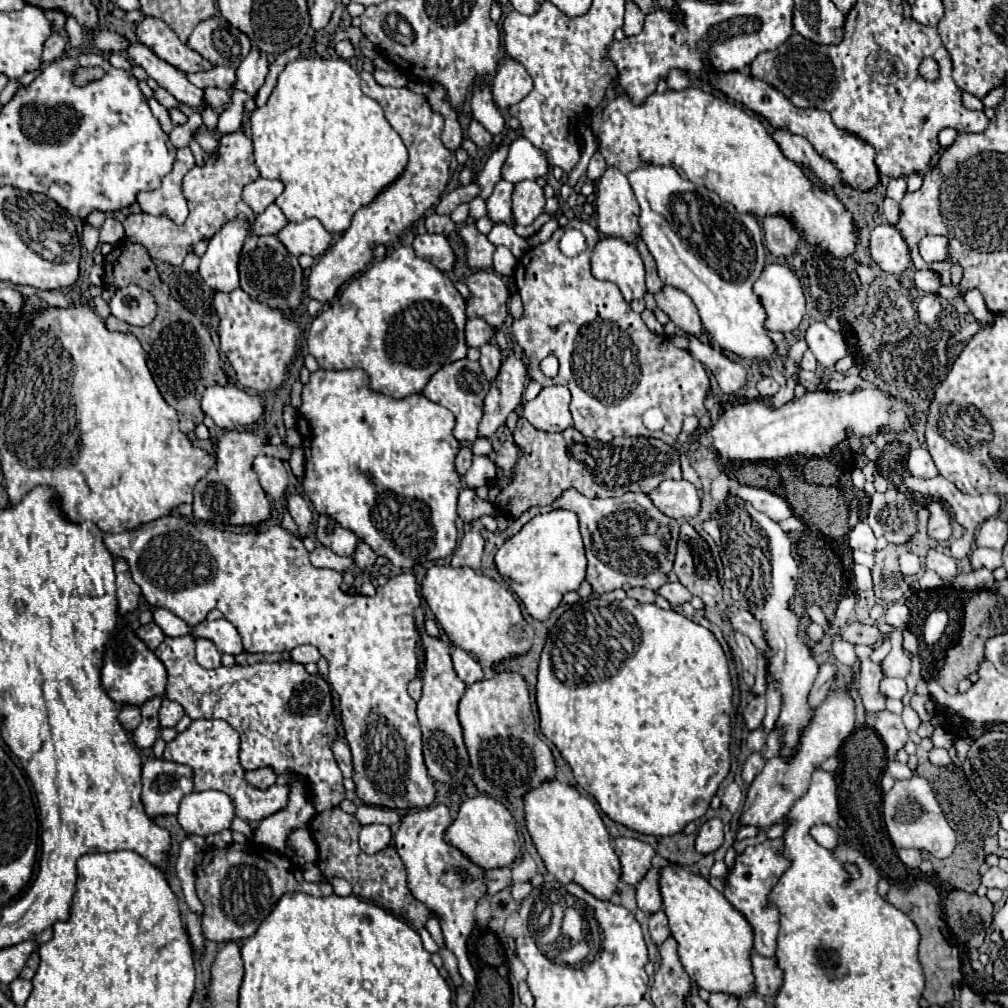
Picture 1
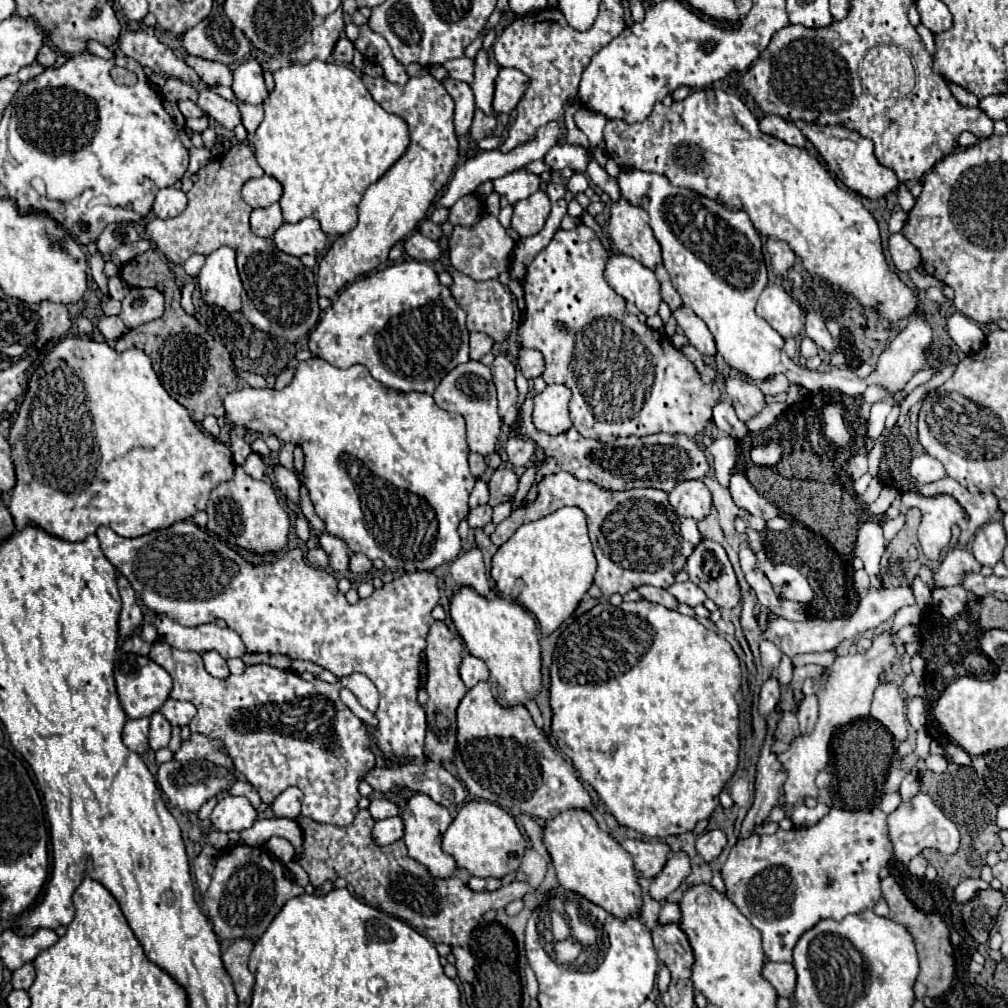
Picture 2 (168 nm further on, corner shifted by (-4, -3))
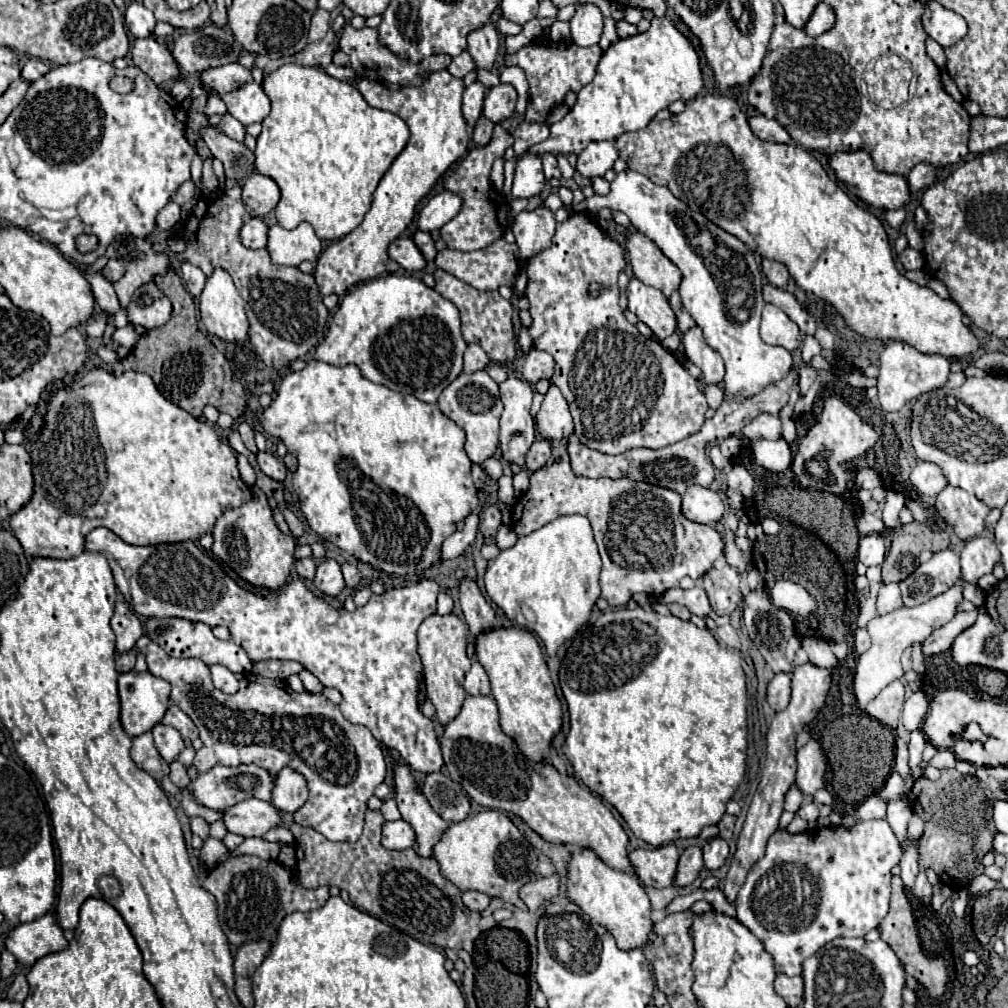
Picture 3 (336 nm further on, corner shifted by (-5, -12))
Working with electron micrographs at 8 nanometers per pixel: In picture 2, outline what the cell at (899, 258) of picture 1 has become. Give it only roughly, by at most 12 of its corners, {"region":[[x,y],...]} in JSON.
{"region":[[891,234],[889,252],[897,270],[921,264],[917,248],[903,234]]}

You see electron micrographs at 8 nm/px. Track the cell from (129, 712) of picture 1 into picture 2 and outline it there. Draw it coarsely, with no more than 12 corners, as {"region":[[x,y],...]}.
{"region":[[149,718],[127,720],[123,742],[129,750],[145,754]]}

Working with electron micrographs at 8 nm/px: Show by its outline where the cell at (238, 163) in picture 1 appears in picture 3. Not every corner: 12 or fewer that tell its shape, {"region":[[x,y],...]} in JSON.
{"region":[[242,189],[202,197],[188,261],[230,271],[250,345],[274,369],[324,337],[328,309],[298,267],[246,249]]}

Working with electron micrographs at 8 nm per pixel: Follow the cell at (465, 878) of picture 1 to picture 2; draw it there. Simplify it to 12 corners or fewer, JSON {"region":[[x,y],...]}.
{"region":[[425,794],[407,800],[401,818],[409,856],[437,878],[457,866],[441,850],[451,812]]}

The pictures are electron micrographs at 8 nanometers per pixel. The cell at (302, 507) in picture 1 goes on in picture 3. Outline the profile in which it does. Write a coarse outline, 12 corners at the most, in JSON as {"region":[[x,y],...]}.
{"region":[[258,453],[258,467],[286,483],[286,465],[272,453]]}

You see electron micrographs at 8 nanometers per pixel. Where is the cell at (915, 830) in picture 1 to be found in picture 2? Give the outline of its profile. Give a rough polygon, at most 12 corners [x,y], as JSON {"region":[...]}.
{"region":[[929,794],[889,814],[895,858],[955,854],[957,826]]}

